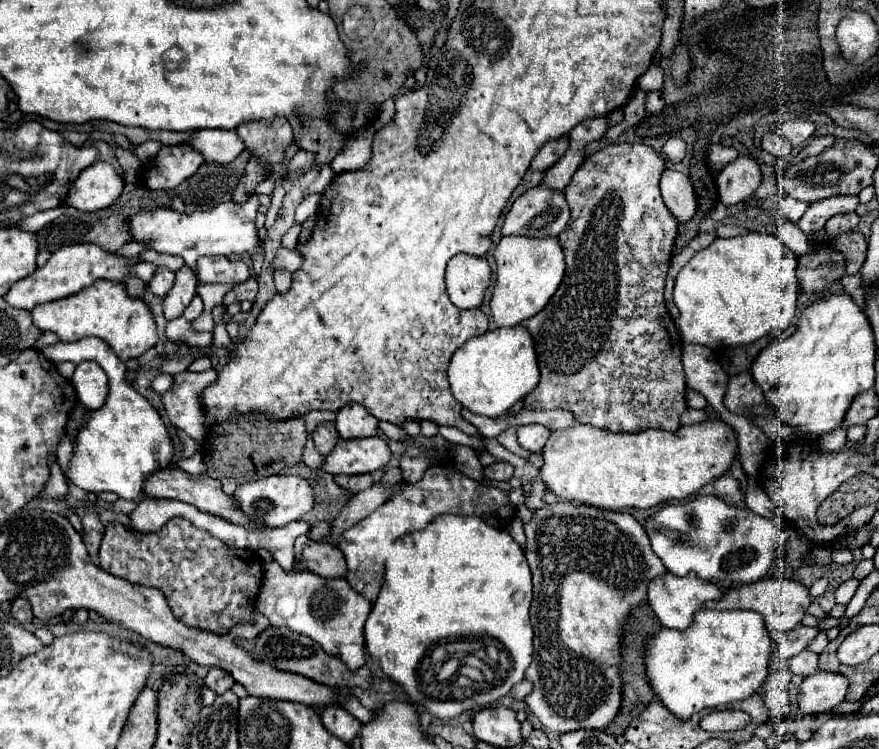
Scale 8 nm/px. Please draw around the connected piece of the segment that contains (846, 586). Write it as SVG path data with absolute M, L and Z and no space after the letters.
M851 578L851 580L843 582L843 584L837 588L837 592L835 592L837 602L841 602L841 604L845 604L845 606L847 606L847 604L849 604L849 600L853 598L853 594L855 594L857 586L859 586L859 580L855 580L855 578Z

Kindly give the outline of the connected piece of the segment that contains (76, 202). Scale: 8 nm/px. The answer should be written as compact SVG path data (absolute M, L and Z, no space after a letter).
M95 162L71 184L65 202L83 212L97 212L111 206L121 196L123 186L123 176L109 162Z

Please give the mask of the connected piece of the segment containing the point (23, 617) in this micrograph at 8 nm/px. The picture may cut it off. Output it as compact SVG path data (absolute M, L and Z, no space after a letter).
M19 596L19 598L13 602L13 606L11 606L11 616L13 616L17 622L21 622L21 624L29 624L29 622L33 620L33 610L31 610L29 600L23 598L23 596Z

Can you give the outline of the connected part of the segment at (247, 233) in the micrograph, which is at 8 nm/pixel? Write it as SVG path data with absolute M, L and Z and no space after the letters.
M257 194L249 196L243 204L233 200L221 202L209 212L193 212L193 214L179 214L175 210L143 210L135 214L129 222L131 234L135 242L147 244L151 250L163 254L175 254L185 258L185 262L195 262L199 256L205 254L245 254L253 252L253 248L261 246L261 240L255 230L255 214L259 208Z

